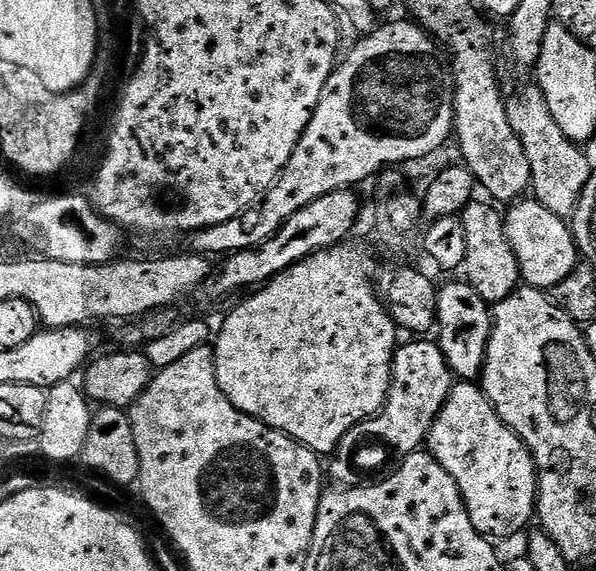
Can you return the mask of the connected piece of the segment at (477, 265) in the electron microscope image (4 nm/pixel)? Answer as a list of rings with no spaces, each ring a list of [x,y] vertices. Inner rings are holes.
[[[473,200],[458,215],[466,238],[462,274],[484,302],[495,304],[514,293],[522,279],[516,257],[504,236],[501,219],[498,214],[496,218],[495,212],[491,210],[493,207],[487,201],[484,202]]]

